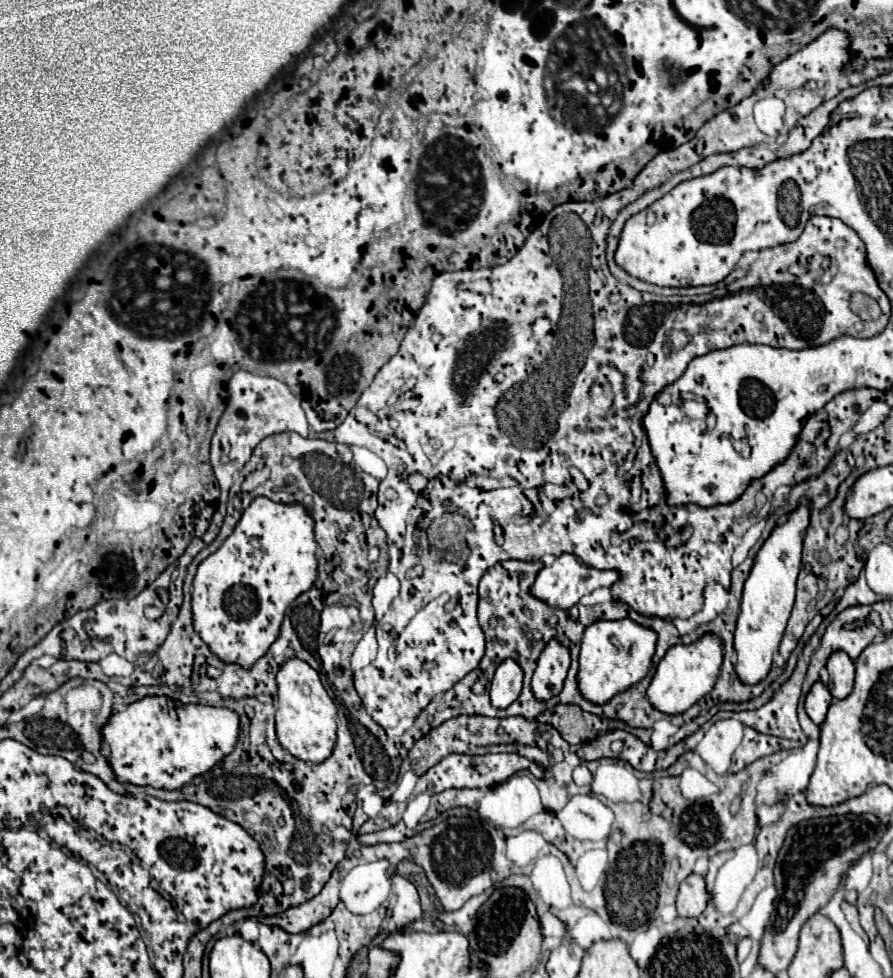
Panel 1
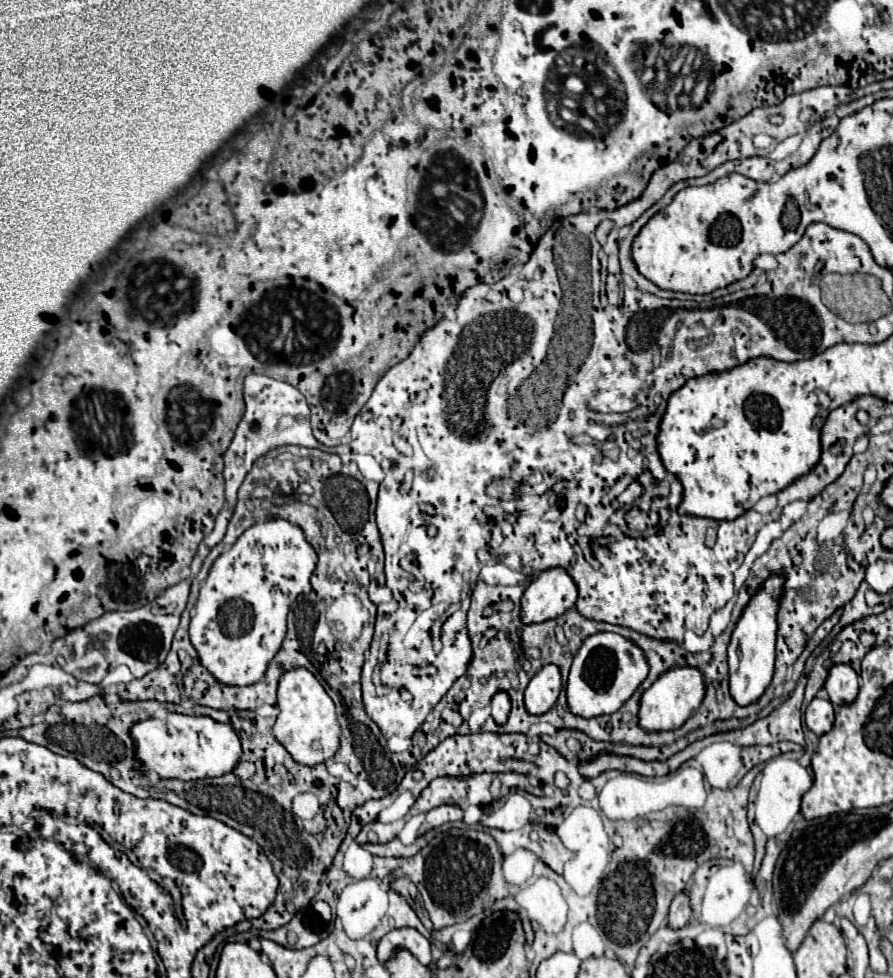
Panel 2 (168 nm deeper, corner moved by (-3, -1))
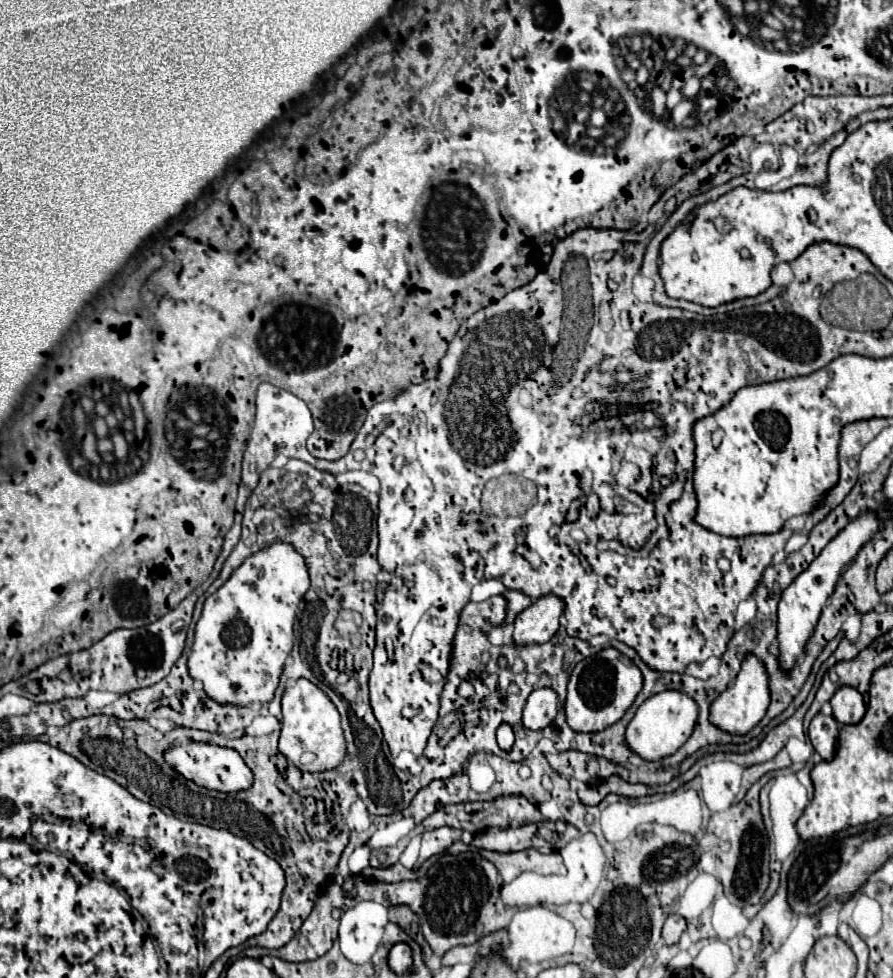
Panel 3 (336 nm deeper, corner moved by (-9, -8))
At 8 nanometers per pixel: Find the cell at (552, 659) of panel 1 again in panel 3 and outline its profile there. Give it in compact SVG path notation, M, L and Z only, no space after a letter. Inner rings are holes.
M551 688L533 690L523 708L523 726L529 730L547 728L557 716L557 694Z

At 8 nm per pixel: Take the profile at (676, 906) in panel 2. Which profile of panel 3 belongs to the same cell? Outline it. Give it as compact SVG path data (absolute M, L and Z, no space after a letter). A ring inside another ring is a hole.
M673 914L673 916L669 916L669 918L665 920L661 938L663 938L663 942L665 942L667 946L673 946L673 944L679 942L679 936L681 936L683 930L685 930L685 920L683 920L681 916Z

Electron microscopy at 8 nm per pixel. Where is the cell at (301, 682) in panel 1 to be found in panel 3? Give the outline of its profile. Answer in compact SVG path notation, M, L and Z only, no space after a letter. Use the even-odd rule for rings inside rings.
M305 678L291 682L283 692L283 720L279 752L303 772L323 772L337 768L345 758L345 738L341 730L341 718L333 702Z

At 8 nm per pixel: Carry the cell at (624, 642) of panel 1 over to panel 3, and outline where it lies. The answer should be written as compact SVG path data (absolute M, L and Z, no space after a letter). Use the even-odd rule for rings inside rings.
M605 648L599 654L581 660L573 668L565 700L567 724L575 732L601 732L625 714L625 710L633 704L635 696L641 692L641 688L643 676L639 668L615 648Z

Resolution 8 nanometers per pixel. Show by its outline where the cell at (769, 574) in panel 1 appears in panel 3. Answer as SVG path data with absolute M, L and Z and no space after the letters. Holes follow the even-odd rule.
M747 656L743 666L741 666L741 672L735 678L733 688L727 688L725 692L721 692L715 698L715 702L711 704L711 724L715 724L715 728L723 728L723 732L743 736L743 734L751 732L751 728L755 724L759 724L759 720L767 712L767 706L769 706L767 672L755 656Z

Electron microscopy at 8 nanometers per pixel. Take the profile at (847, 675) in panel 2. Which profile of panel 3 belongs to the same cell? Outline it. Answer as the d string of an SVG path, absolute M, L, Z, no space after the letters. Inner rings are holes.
M843 686L835 692L835 696L831 698L831 708L833 718L839 724L857 724L865 716L863 696L851 686Z

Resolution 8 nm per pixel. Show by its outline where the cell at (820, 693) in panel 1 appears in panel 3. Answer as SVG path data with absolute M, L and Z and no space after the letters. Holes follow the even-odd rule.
M817 714L811 724L809 724L809 740L815 748L815 752L827 762L835 756L835 748L837 748L837 738L839 738L839 724L833 716L823 716Z

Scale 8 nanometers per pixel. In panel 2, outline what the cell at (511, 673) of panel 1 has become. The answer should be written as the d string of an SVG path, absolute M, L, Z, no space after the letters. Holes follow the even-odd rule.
M501 691L501 693L495 693L493 699L491 699L491 709L493 709L493 717L497 723L505 723L507 721L507 715L511 711L511 701L509 701L509 693L507 691Z

